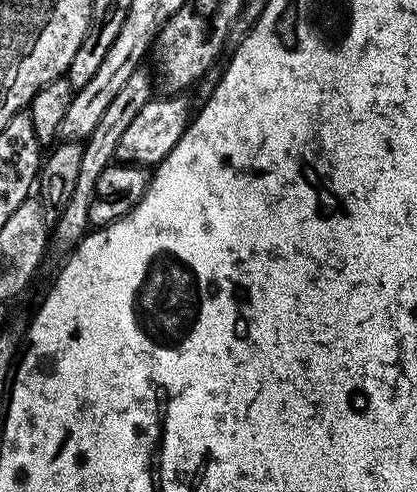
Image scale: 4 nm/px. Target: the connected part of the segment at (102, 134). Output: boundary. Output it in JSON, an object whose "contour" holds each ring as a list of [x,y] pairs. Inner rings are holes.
{"contour":[[[142,68],[131,72],[131,77],[123,83],[123,88],[119,88],[119,93],[111,99],[111,105],[103,112],[99,124],[95,124],[95,132],[91,132],[91,136],[84,139],[83,161],[77,183],[75,183],[75,192],[71,192],[71,200],[67,200],[63,212],[51,226],[51,246],[52,249],[54,246],[61,256],[68,255],[74,246],[79,245],[90,229],[91,196],[95,193],[95,183],[99,181],[99,172],[103,172],[103,168],[107,168],[116,159],[117,145],[123,132],[127,132],[135,116],[139,116],[143,104],[150,102],[154,94],[153,76],[148,69]]]}

